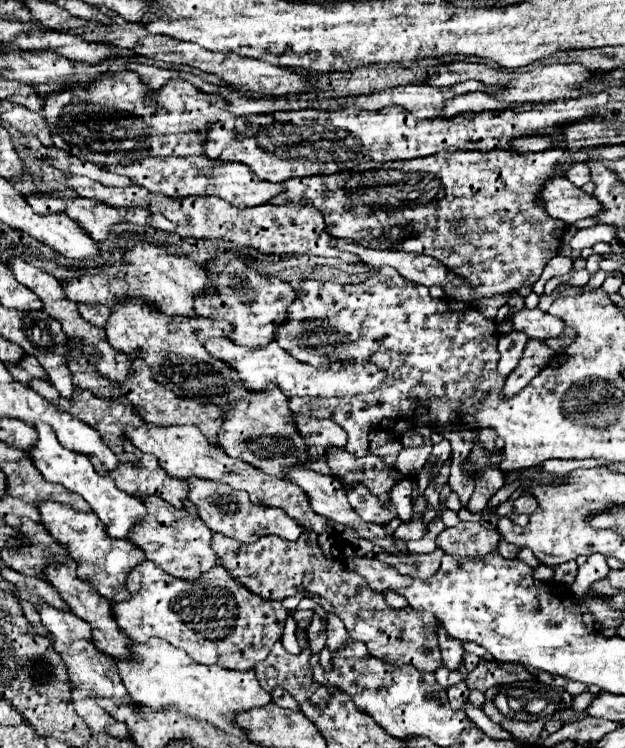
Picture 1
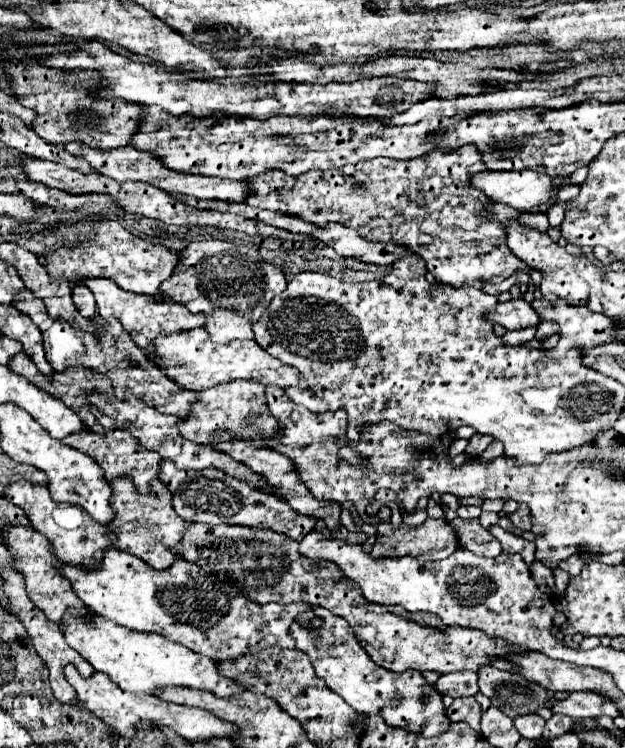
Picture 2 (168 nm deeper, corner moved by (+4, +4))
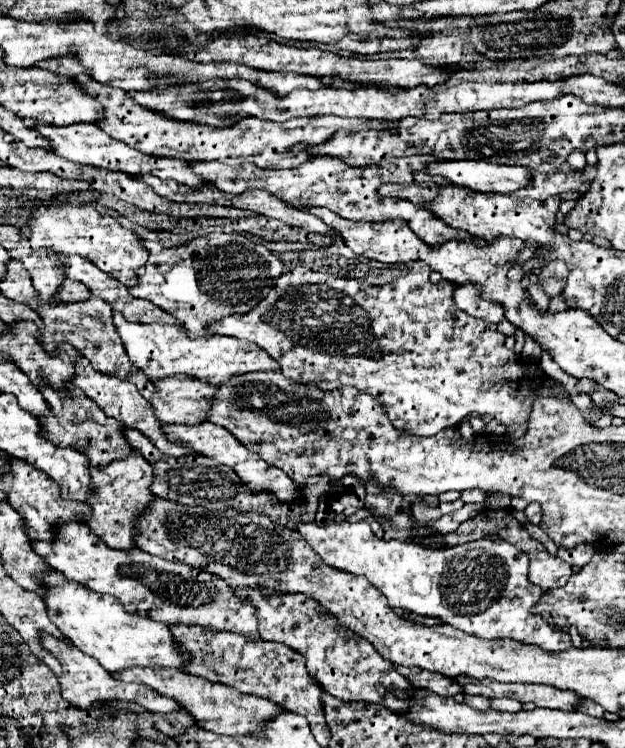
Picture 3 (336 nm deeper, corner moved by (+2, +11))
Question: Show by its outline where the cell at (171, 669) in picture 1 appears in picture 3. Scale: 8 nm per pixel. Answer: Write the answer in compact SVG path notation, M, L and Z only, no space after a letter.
M48 571L40 581L46 589L44 603L52 623L66 639L70 639L82 653L94 657L106 671L112 673L134 665L184 669L184 655L180 649L174 647L168 627L160 621L140 617L138 613L126 613L126 609L122 609L122 603L116 597L94 593L78 585L76 581L70 581L58 571Z

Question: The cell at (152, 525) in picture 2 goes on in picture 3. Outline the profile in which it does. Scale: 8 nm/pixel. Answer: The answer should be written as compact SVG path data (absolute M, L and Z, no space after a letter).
M130 455L118 461L112 461L110 465L102 469L90 467L90 489L94 489L94 497L90 497L88 505L92 509L92 515L84 521L94 535L98 535L108 547L128 551L136 547L132 539L132 527L136 517L148 507L150 499L154 497L150 491L152 483L152 467L142 455Z

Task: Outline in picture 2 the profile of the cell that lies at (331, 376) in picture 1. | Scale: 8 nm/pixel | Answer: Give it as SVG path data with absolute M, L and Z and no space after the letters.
M204 328L178 332L178 334L162 334L156 340L156 364L182 388L188 390L206 390L216 384L226 384L232 380L256 380L262 384L276 384L280 388L294 386L300 380L300 372L296 368L276 360L272 354L264 352L256 344L256 340L232 340L228 344L214 344L204 332Z

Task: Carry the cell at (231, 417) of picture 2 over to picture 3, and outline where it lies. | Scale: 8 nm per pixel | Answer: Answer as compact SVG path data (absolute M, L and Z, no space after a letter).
M188 375L162 377L152 383L156 391L148 403L158 421L182 425L198 425L204 421L214 397L214 385Z

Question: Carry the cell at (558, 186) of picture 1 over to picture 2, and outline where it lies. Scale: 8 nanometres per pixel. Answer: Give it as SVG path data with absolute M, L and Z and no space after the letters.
M534 170L480 172L472 178L472 186L482 190L488 198L514 206L520 212L532 212L540 204L552 208L558 204L560 190L550 182L550 176Z

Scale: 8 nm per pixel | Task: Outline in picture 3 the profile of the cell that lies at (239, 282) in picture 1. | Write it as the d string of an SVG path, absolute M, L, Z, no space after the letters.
M210 233L204 237L196 237L188 245L162 249L160 253L150 253L146 265L138 269L138 283L128 291L132 297L156 303L160 309L174 315L180 321L182 329L190 333L190 337L198 337L208 333L208 323L232 313L248 313L254 305L258 305L258 301L262 301L266 293L272 289L274 279L282 275L282 269L282 261L276 255L272 255L264 245L254 243L252 237L236 233Z

